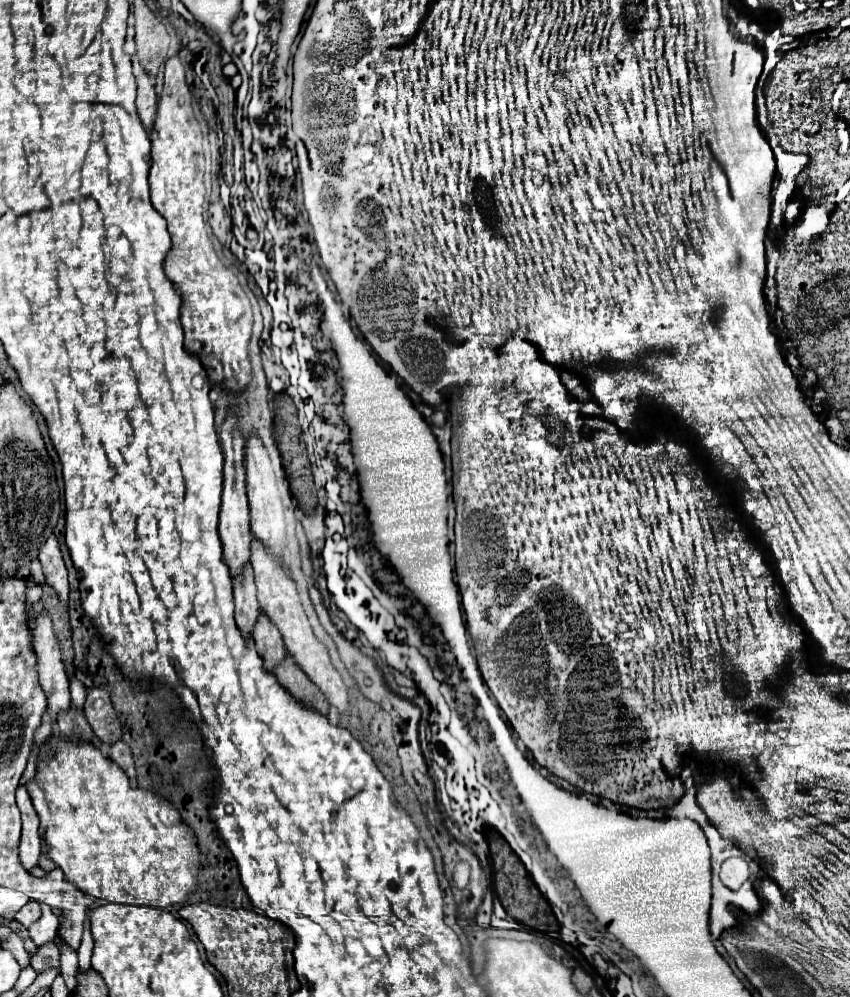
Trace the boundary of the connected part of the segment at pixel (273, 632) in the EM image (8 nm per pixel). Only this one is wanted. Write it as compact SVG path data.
M260 614L252 638L254 638L258 654L264 660L264 670L274 672L274 668L286 658L286 648L278 628L264 614Z

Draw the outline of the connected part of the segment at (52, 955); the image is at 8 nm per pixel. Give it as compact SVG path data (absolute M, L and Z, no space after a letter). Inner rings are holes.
M54 942L38 948L38 952L32 956L32 968L40 974L48 968L60 968L60 950Z

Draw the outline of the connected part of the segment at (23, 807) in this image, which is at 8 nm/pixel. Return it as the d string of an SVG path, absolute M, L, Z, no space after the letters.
M16 792L16 802L18 808L22 812L22 838L20 838L20 846L18 846L18 856L22 866L32 872L32 868L38 866L38 858L40 858L40 832L38 832L38 814L32 806L30 796L24 792Z

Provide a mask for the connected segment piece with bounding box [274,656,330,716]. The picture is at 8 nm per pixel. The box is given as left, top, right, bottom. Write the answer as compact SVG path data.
M288 656L284 660L284 664L280 664L280 668L276 668L274 674L276 674L280 686L288 694L292 694L296 700L306 704L308 708L318 710L322 716L328 716L330 704L324 700L324 694L320 694L320 690L316 690L316 686L308 680L308 676L304 676L300 672L300 668L296 668L296 664L292 664L292 656Z

